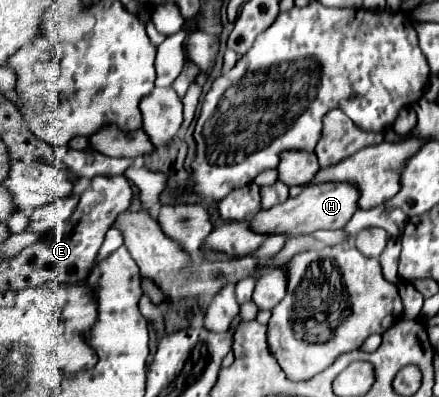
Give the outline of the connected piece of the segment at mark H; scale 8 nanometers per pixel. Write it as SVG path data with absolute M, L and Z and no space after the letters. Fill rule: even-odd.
M321 183L321 185L311 185L305 187L297 197L289 197L285 203L279 203L267 211L257 211L249 227L251 231L273 237L273 235L289 235L289 237L299 237L305 233L315 233L319 229L339 229L343 227L353 213L357 211L357 199L359 191L349 185L349 183Z

